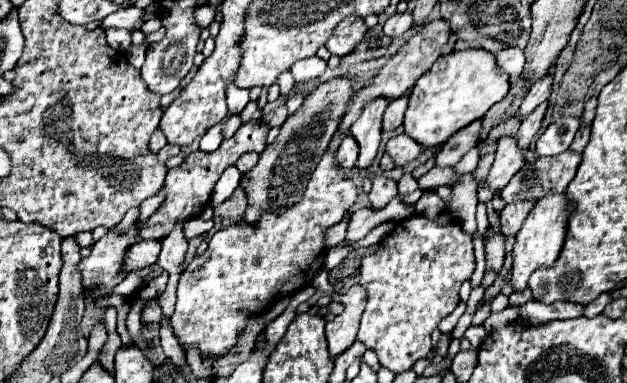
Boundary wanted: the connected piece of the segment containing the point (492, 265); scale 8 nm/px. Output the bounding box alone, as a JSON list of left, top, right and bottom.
[483,228,505,288]

